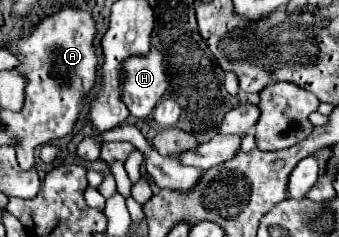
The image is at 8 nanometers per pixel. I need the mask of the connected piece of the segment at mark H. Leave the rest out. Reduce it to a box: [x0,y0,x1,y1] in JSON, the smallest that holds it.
[122,48,168,118]

